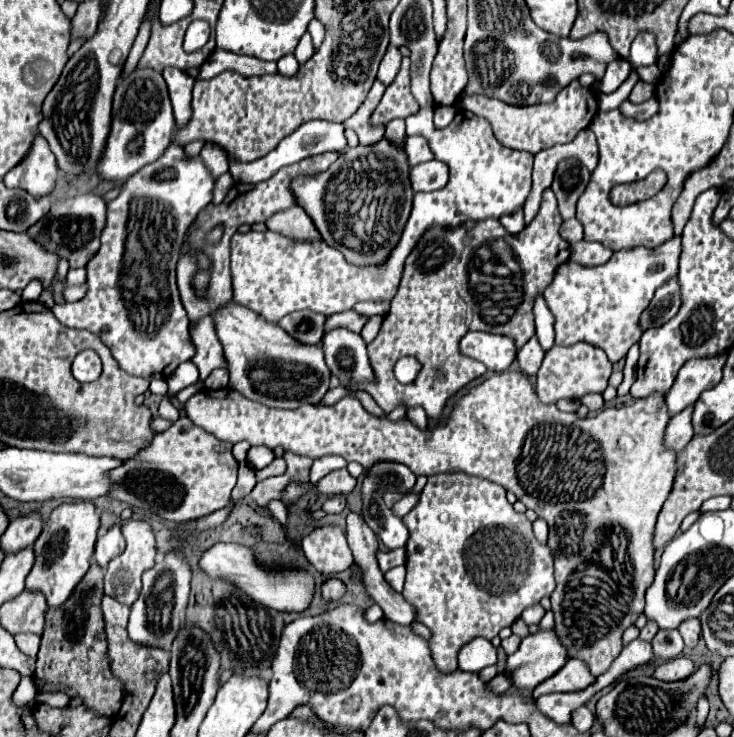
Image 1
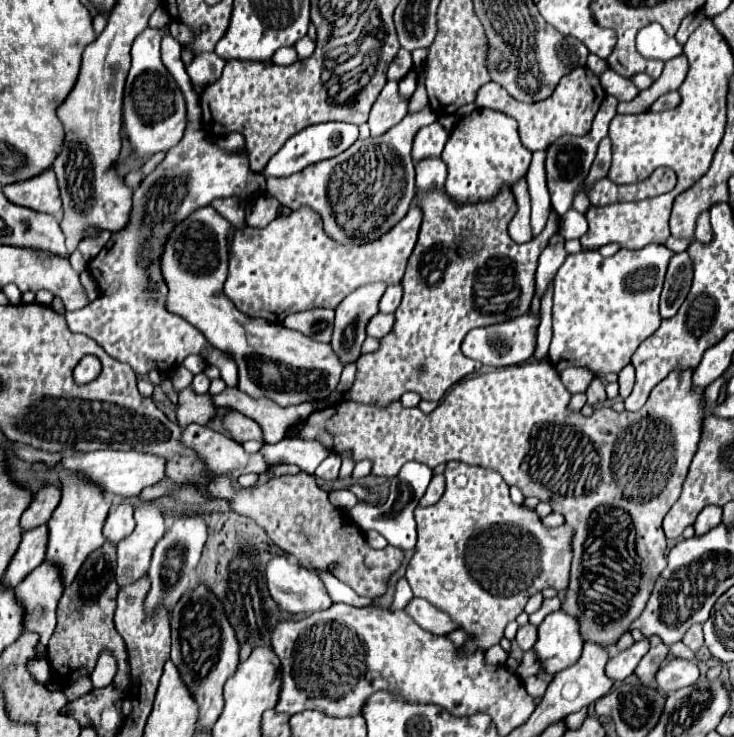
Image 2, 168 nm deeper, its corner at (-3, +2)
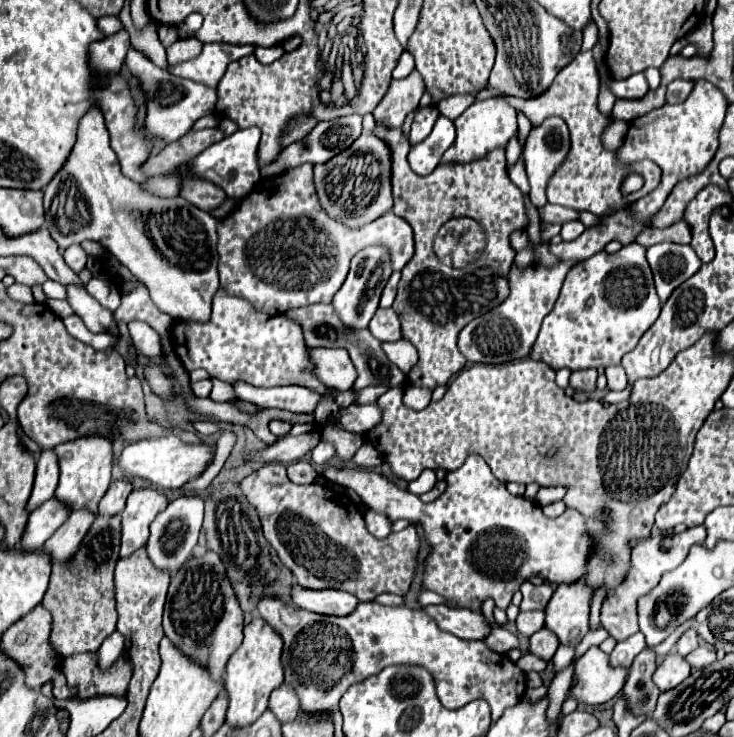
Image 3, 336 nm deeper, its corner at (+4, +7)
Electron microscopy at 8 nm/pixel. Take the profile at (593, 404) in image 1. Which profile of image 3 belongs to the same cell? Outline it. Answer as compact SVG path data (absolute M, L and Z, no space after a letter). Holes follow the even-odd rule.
M582 369L582 371L574 371L570 377L570 385L576 391L594 391L596 389L596 369Z

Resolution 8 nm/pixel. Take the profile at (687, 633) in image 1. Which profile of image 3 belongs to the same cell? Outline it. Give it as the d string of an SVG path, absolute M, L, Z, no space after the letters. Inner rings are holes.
M688 629L686 633L682 633L682 637L676 643L676 651L686 657L690 651L694 651L698 647L698 637L696 637L696 629Z

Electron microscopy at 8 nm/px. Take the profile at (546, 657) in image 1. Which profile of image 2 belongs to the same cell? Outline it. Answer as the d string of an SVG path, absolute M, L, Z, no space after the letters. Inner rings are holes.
M563 610L551 612L539 626L539 640L533 650L543 662L547 674L557 674L567 666L573 666L581 656L585 640L579 632L579 620Z

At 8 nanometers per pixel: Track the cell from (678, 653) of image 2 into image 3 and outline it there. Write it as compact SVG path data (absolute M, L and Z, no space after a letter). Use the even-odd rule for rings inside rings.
M698 647L698 649L694 649L688 657L688 663L692 665L692 667L706 667L706 665L710 665L714 659L716 659L716 653L714 651L710 651L710 649L706 649L706 647Z

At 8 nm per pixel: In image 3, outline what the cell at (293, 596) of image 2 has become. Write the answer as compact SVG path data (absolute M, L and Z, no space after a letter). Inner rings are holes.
M292 585L292 601L300 609L322 615L348 615L358 605L352 593L340 589L304 589L300 585Z

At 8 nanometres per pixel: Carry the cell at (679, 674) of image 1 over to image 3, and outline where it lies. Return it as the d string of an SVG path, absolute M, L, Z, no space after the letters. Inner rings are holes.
M670 653L664 657L664 661L654 671L654 683L660 691L668 691L676 685L680 685L690 675L690 665L684 657L678 653Z

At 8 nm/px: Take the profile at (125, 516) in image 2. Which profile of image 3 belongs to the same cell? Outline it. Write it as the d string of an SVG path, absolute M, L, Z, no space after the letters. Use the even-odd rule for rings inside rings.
M116 481L114 487L110 487L108 493L100 499L100 515L104 517L118 515L124 509L130 491L132 491L132 485L128 481Z

